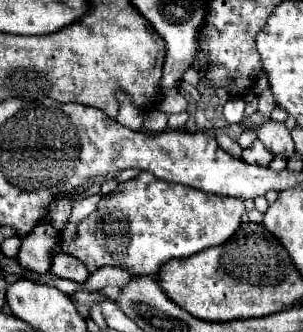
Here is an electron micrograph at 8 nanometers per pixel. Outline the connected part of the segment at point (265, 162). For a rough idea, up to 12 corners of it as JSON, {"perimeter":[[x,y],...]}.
{"perimeter":[[255,140],[243,150],[241,160],[269,166],[273,154]]}

